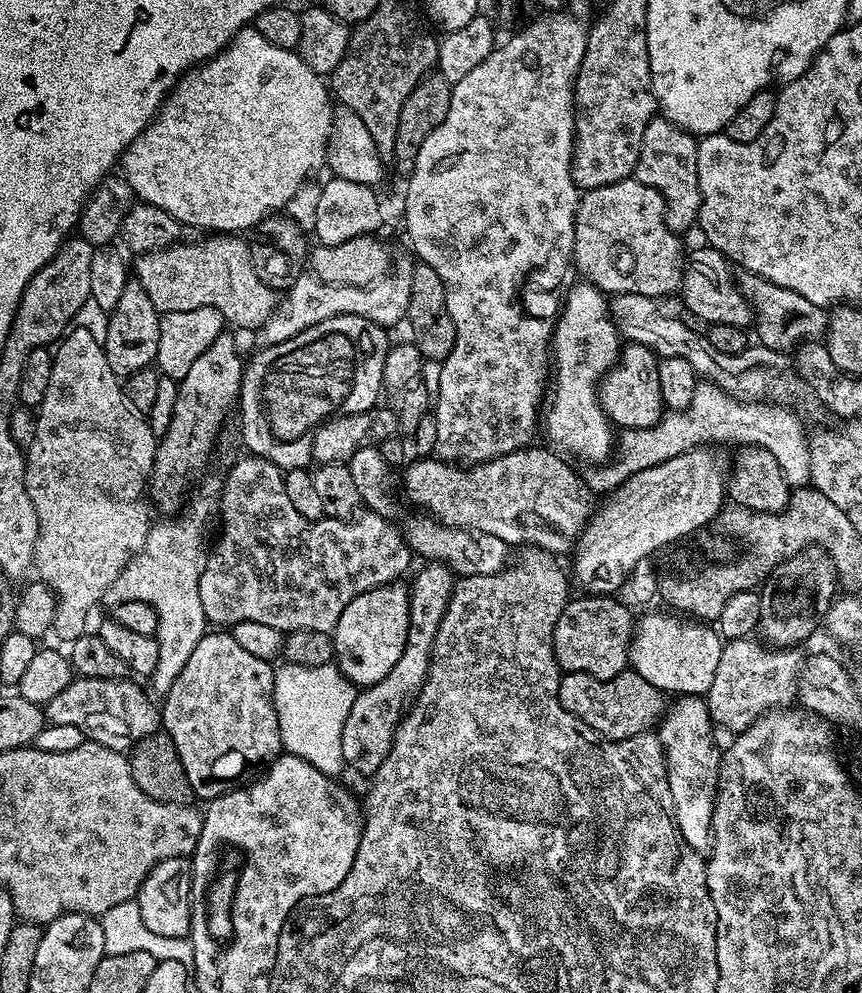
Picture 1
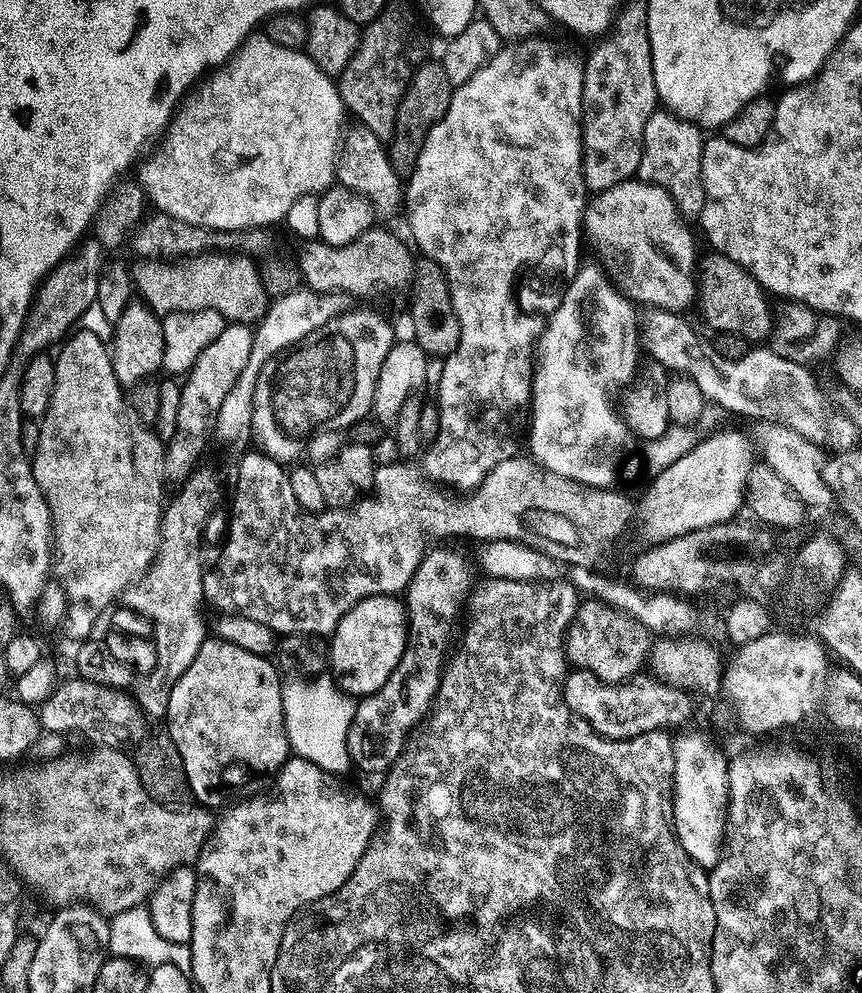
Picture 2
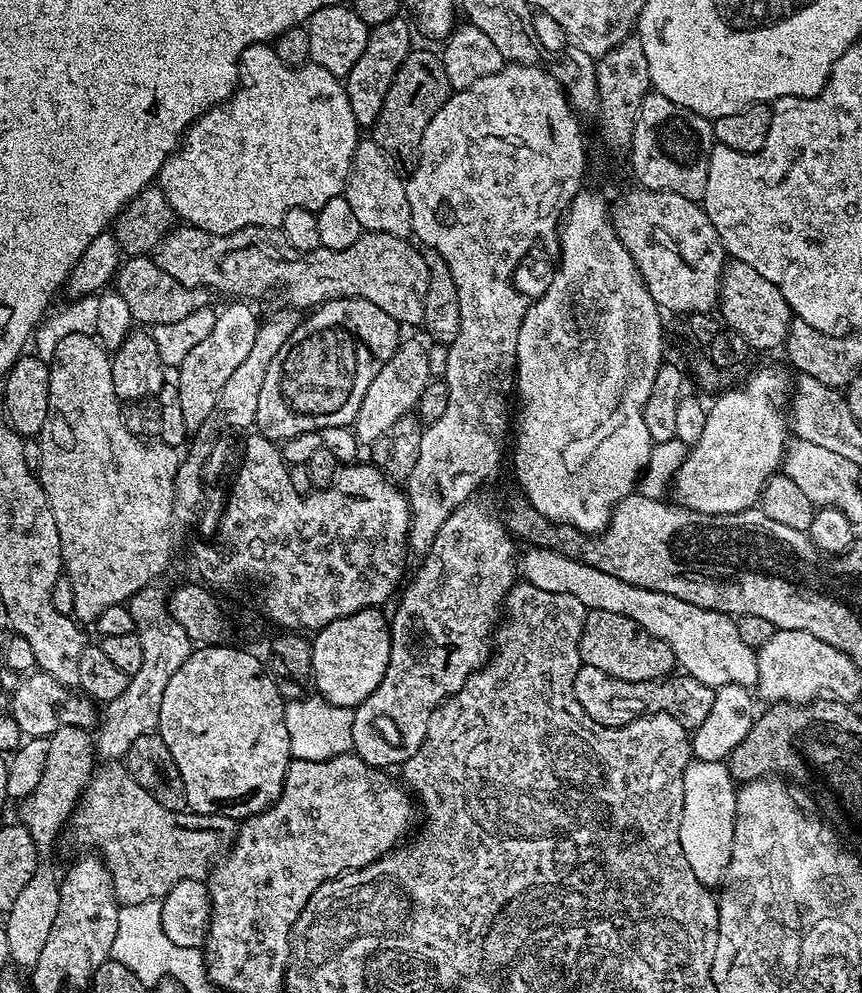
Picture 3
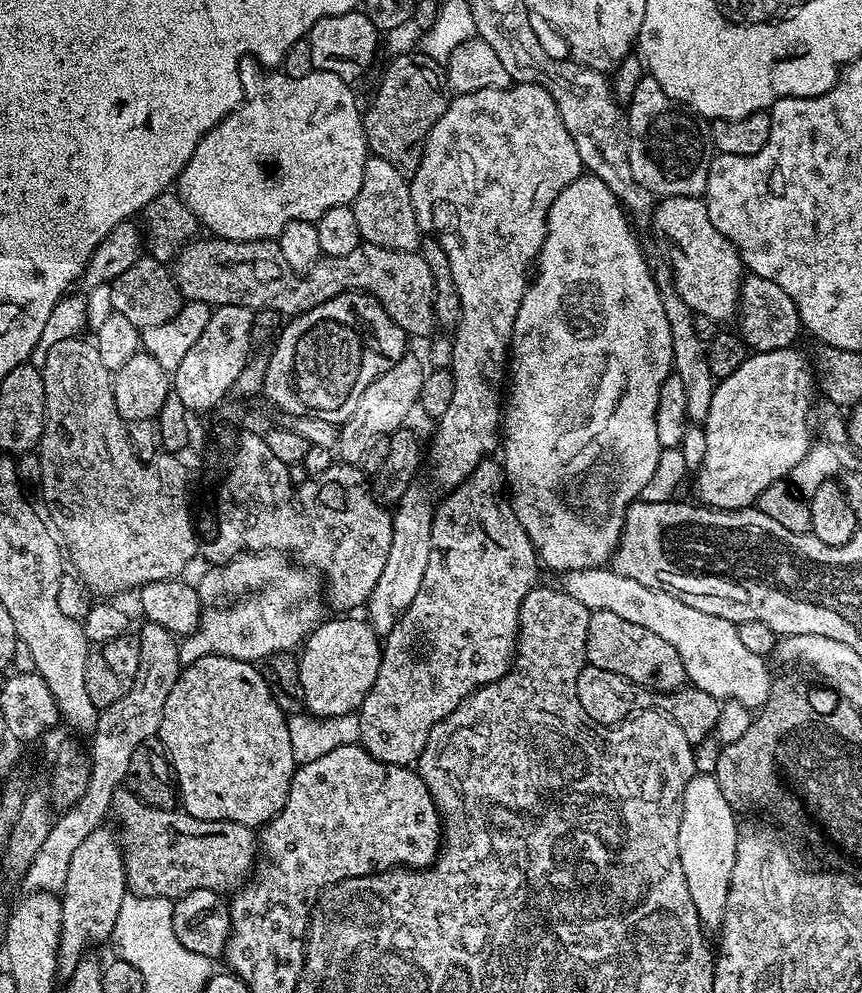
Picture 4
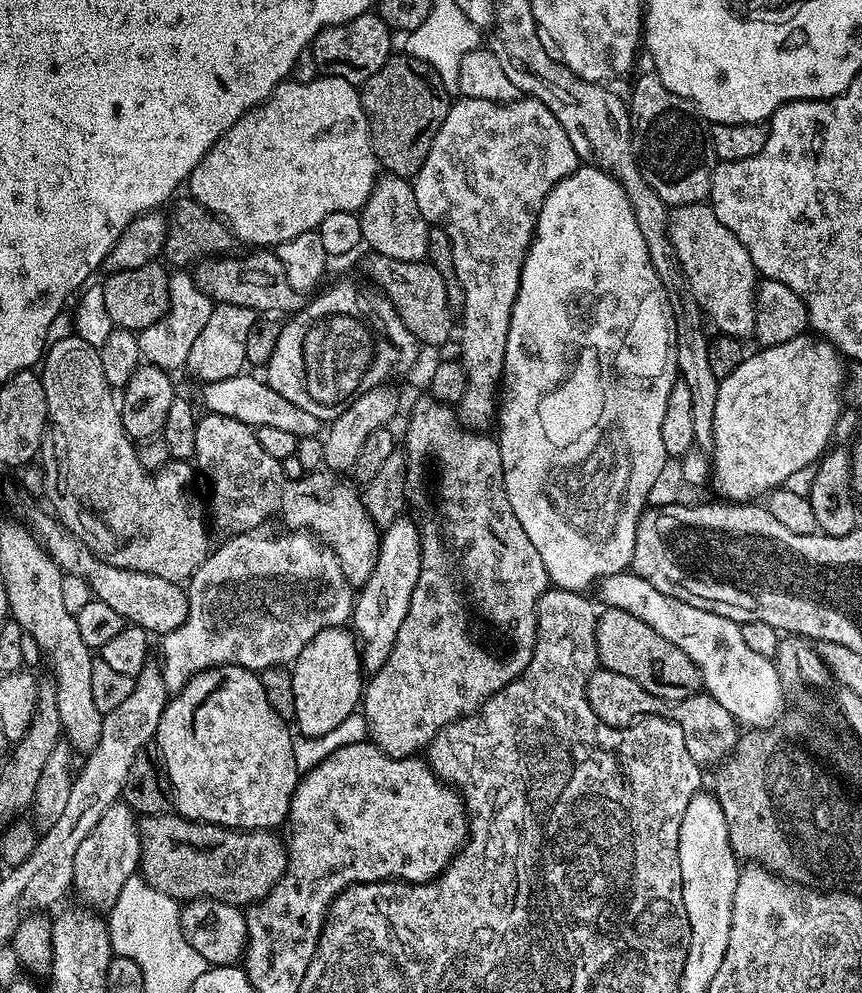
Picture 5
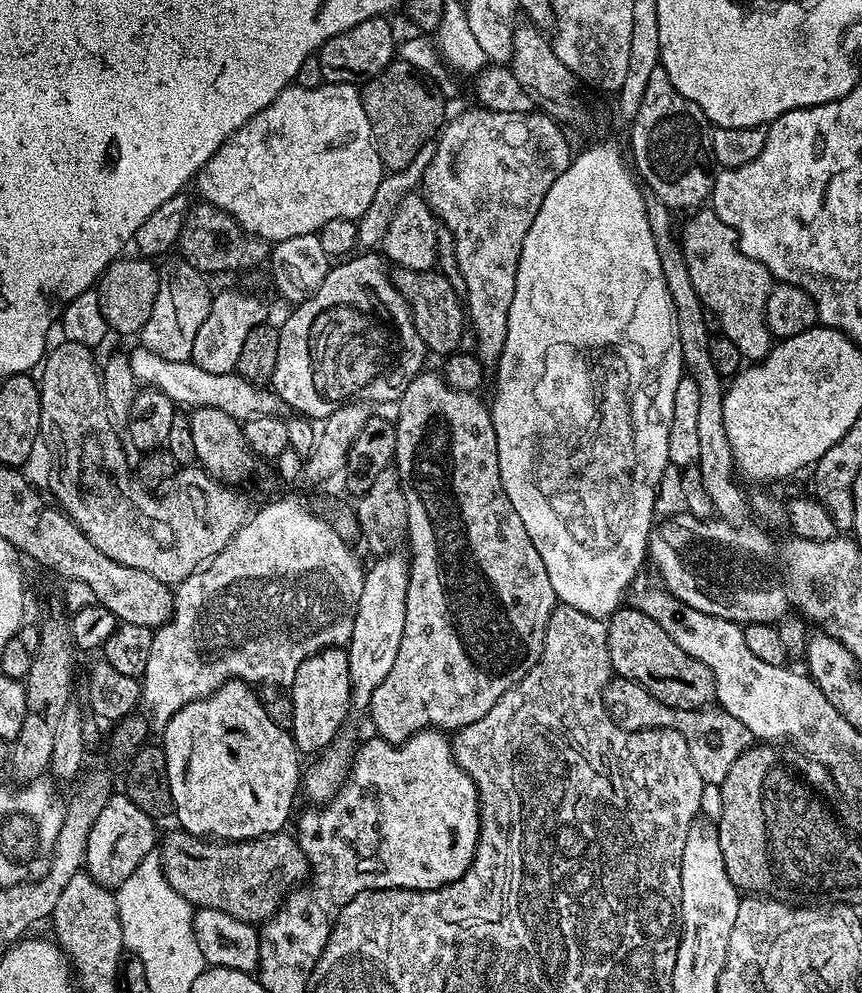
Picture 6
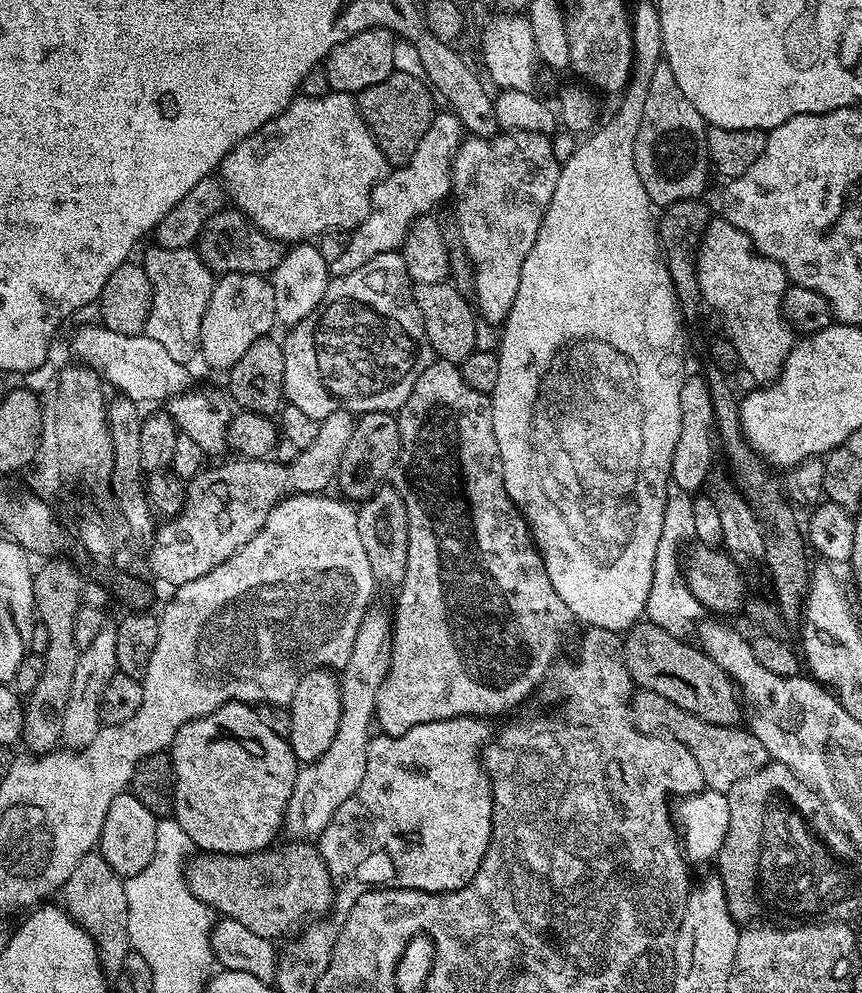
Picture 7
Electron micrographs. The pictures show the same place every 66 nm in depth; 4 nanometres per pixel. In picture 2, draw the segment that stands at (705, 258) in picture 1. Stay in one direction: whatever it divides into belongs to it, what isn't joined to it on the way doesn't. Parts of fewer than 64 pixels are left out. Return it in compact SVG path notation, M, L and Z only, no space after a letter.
M712 254L708 261L703 261L698 272L698 309L704 315L706 323L712 327L713 333L729 332L738 334L743 340L749 342L764 342L771 337L772 323L774 321L774 308L768 305L769 293L764 291L759 282L754 279L738 262L730 262L730 258L719 254Z

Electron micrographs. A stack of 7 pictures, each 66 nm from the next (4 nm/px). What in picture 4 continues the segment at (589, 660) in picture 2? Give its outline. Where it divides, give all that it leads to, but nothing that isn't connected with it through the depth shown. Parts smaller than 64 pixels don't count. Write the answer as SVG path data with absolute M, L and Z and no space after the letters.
M610 610L592 612L590 626L586 630L586 661L598 666L598 670L610 670L657 694L678 692L686 684L682 658L678 658L678 650L674 650L670 642L658 638L658 634L654 634L654 630L646 630L646 626L618 618L618 614Z

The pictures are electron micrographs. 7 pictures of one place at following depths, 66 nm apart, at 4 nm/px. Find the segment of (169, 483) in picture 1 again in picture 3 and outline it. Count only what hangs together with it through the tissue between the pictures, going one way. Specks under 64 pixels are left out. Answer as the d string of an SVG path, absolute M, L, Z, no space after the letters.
M232 302L229 308L220 308L214 330L210 330L203 342L198 342L190 354L178 365L180 372L174 377L174 383L178 390L178 398L182 401L182 415L189 430L200 427L202 422L214 410L214 402L218 402L218 394L222 394L222 386L242 362L246 362L246 354L250 354L254 346L254 334L258 327L258 319L252 313L253 305L248 302Z

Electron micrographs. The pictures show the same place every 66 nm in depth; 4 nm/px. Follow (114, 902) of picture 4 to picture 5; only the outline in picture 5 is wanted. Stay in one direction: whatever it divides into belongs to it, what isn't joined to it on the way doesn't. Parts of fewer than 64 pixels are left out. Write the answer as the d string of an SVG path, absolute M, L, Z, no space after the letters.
M117 802L98 818L98 823L94 825L94 830L84 841L82 846L78 846L78 854L74 854L74 878L72 879L72 888L81 896L85 905L91 906L96 910L111 910L118 894L122 894L122 886L131 876L137 875L140 868L140 820L137 813L132 811L129 804Z

